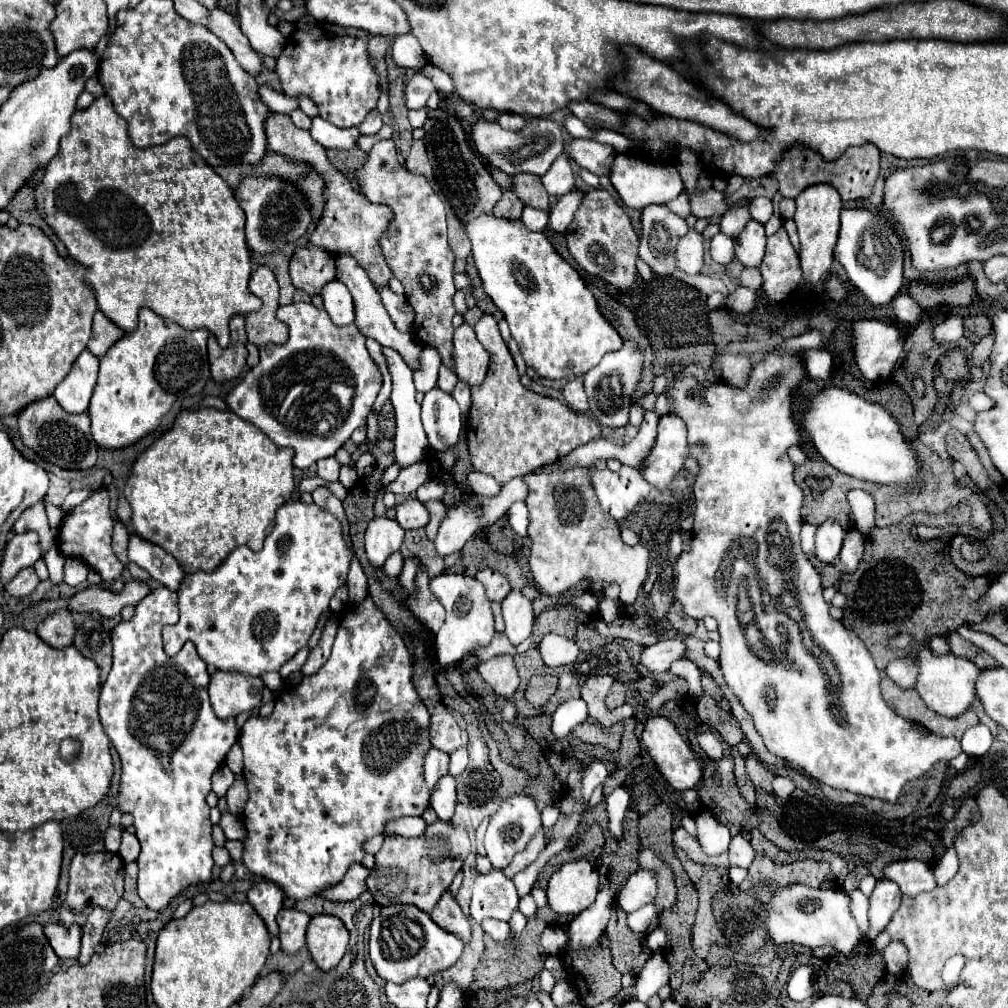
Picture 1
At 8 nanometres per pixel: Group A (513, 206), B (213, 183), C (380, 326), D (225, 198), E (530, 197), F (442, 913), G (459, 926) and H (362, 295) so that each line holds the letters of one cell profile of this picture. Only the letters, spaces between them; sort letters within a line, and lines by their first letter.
A
B D
C H
E
F G

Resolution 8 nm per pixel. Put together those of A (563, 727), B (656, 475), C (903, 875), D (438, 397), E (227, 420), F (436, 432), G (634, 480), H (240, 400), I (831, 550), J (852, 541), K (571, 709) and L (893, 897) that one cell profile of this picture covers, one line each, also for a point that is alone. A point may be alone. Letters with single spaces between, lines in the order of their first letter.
A K
B
C
D F
E
G
H
I
J
L

